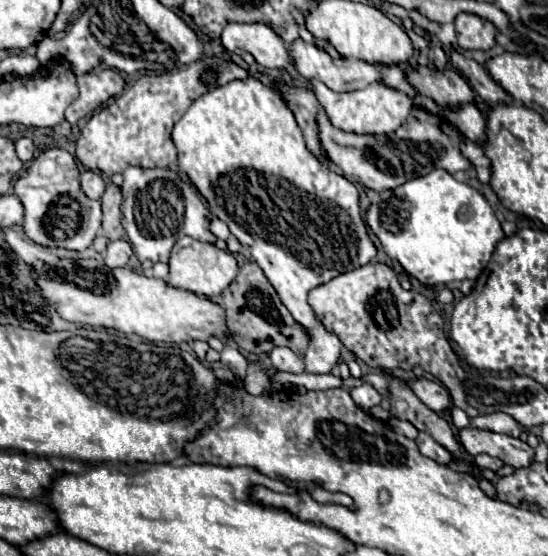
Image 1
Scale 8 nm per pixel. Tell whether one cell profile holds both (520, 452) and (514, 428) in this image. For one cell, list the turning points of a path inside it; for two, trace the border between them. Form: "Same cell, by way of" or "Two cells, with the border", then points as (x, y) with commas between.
Two cells, with the border (470, 424), (472, 427), (477, 427), (478, 429), (485, 429), (488, 431), (493, 431), (494, 433), (510, 435), (510, 437), (522, 438)

